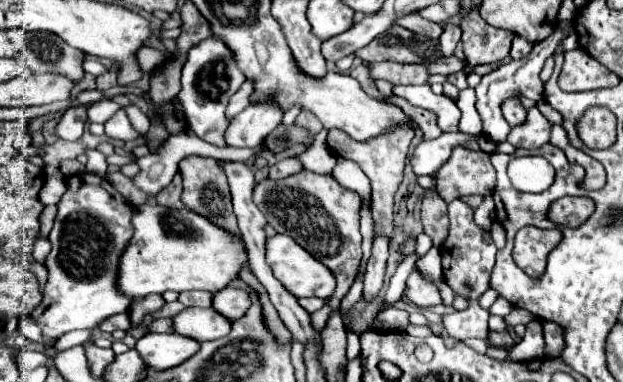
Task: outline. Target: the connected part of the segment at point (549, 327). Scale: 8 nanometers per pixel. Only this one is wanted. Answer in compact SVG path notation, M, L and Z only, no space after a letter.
M544 322L542 326L544 326L544 340L546 340L546 356L559 357L565 345L562 328L554 322Z

